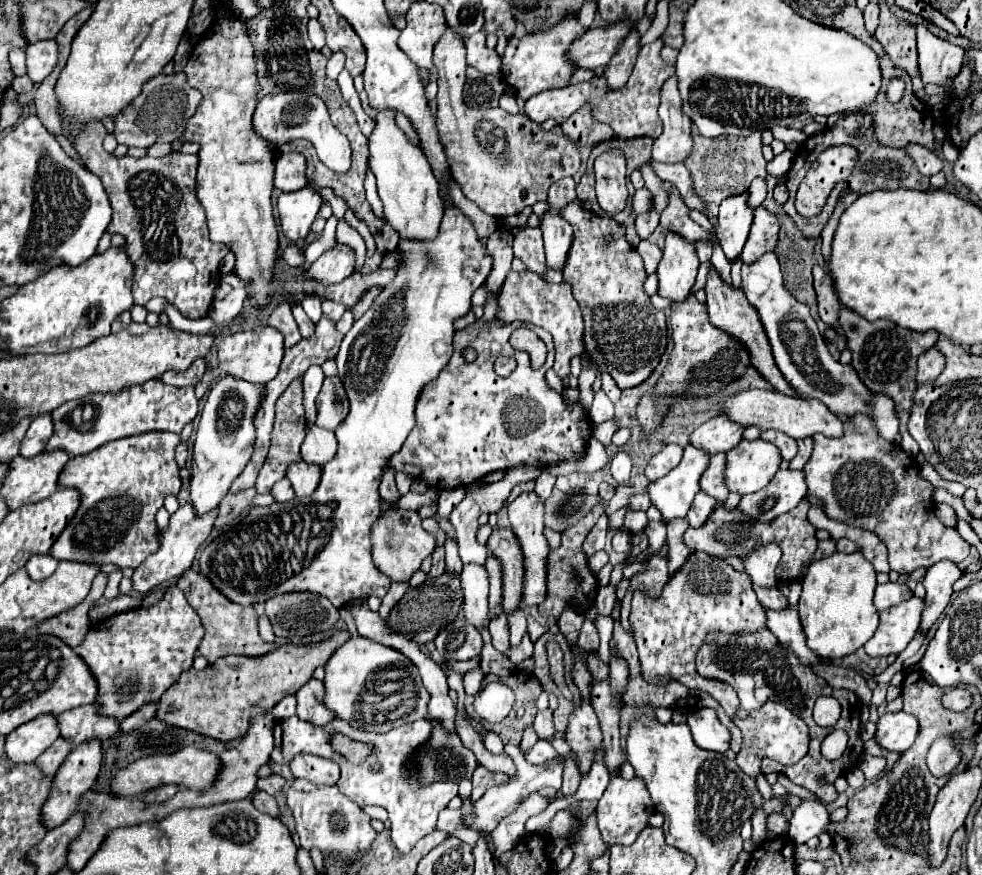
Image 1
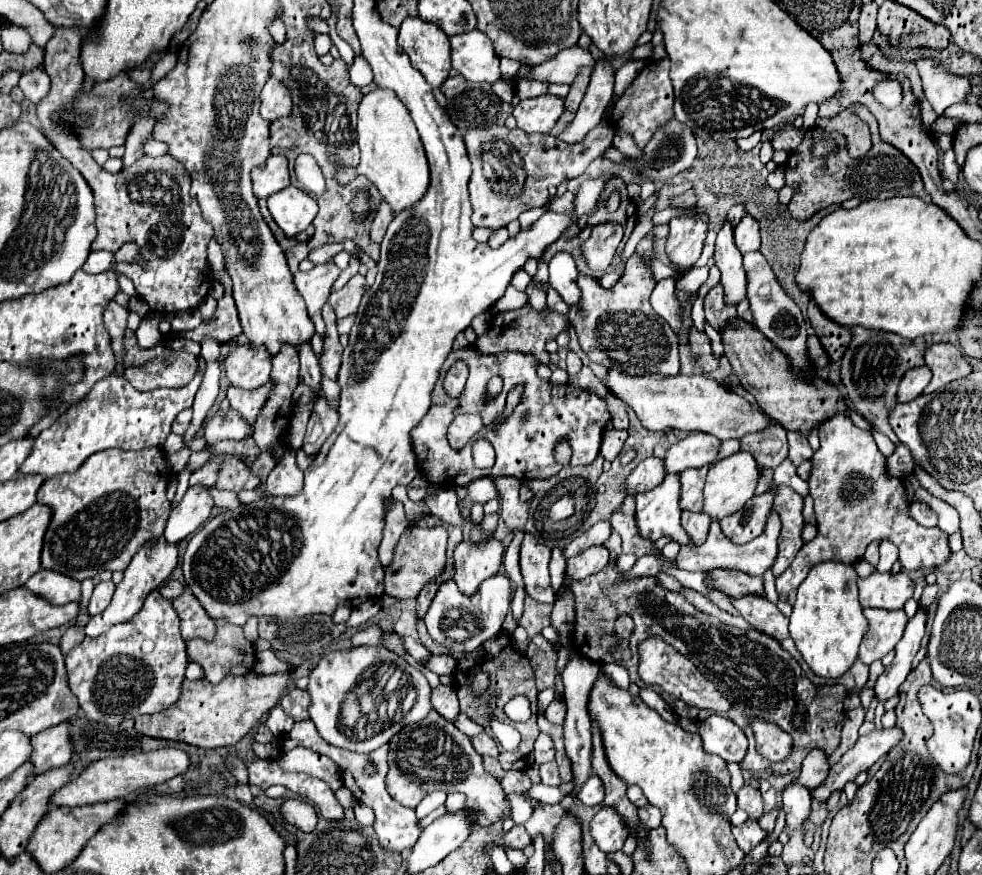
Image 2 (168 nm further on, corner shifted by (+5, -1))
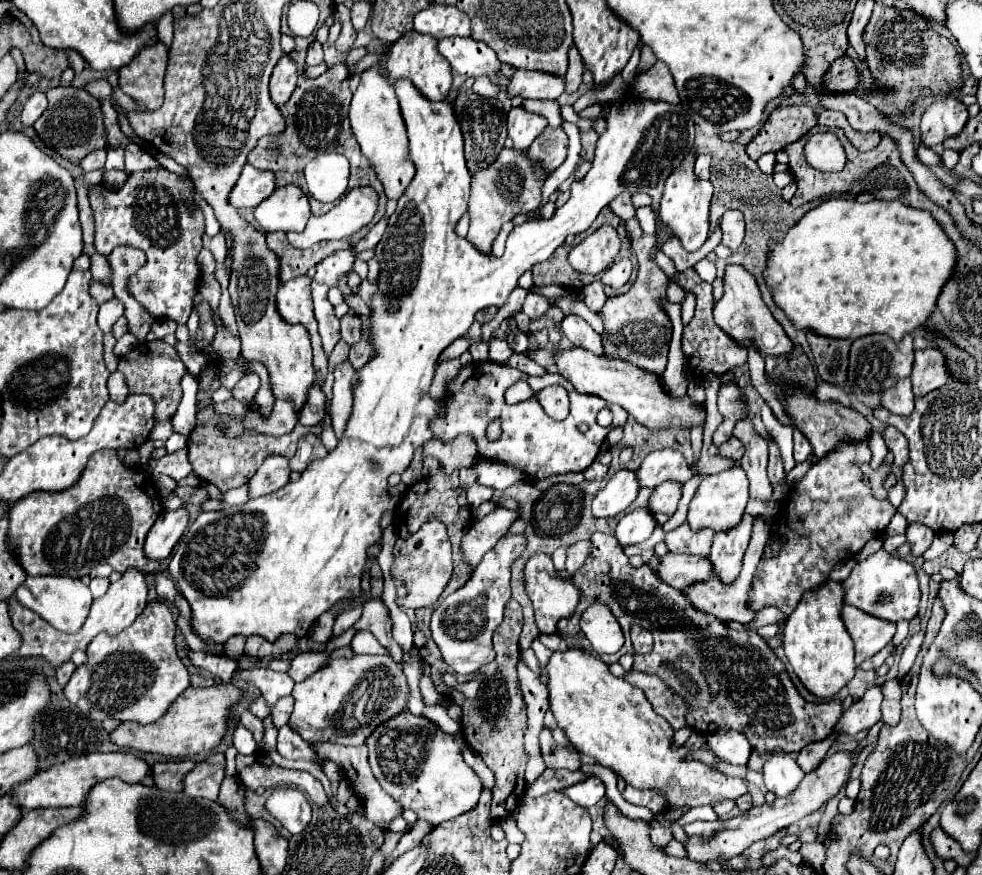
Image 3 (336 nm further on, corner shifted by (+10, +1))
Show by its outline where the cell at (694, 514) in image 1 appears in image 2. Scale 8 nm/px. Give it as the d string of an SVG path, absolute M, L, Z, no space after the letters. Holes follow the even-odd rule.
M683 511L683 515L681 515L681 525L683 525L683 529L687 531L687 535L691 537L691 541L695 545L703 545L705 543L705 537L707 537L707 531L709 531L709 523L711 523L711 519L705 513Z

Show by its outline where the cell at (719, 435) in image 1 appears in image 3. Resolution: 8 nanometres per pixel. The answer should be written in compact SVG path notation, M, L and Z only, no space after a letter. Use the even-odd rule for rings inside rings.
M676 449L652 451L638 469L638 479L642 487L658 487L668 479L686 483L690 477L692 469L686 463L686 457Z

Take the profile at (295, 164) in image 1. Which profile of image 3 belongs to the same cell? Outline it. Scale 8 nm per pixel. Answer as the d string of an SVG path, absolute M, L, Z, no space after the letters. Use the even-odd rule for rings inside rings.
M244 165L236 187L232 189L230 203L236 207L256 207L276 189L276 175L272 171L262 171L254 165Z

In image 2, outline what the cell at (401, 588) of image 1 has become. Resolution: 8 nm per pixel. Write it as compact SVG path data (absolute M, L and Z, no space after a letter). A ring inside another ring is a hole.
M369 627L369 629L357 631L357 633L351 637L351 647L361 647L361 645L377 645L379 635L381 635L381 629L379 629L379 627Z

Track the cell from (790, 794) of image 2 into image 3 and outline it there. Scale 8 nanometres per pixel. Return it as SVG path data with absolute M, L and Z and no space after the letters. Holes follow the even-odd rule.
M772 753L764 765L764 783L768 791L776 797L790 797L800 781L804 779L804 771L798 767L796 759L786 753Z

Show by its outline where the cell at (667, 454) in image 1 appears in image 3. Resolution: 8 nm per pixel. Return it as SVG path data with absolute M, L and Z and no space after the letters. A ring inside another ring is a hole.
M616 471L604 489L600 489L592 501L592 513L596 517L616 517L624 513L640 491L636 471Z

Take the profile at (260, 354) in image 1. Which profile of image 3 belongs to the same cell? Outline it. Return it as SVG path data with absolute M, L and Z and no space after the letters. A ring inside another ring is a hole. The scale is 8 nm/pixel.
M246 373L232 389L232 395L242 403L252 403L258 387L260 387L260 377L256 373Z

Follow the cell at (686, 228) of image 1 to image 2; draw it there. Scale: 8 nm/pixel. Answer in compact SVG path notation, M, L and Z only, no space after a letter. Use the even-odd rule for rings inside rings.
M721 285L713 287L705 295L705 317L707 317L707 323L717 331L725 329L725 325L737 317L737 309L733 305L725 305Z

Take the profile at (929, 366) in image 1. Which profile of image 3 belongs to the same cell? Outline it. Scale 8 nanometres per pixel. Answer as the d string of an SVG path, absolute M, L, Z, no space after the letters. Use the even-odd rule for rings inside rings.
M900 379L900 383L884 391L880 405L894 415L910 415L914 409L914 393L910 379Z

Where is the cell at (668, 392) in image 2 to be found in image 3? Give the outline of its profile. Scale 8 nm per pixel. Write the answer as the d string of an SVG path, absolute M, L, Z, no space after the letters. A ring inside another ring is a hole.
M580 347L560 351L556 355L556 365L558 373L568 379L576 387L576 391L600 395L608 403L622 405L638 423L648 429L692 429L704 425L706 421L706 405L692 405L692 399L688 395L678 397L668 393L654 371L640 369L620 359L592 355L590 351Z

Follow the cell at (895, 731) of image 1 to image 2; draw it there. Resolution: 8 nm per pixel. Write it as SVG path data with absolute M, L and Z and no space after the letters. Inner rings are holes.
M899 727L881 729L859 737L857 743L831 767L825 783L811 791L811 797L819 803L827 803L831 793L843 791L845 783L855 781L861 771L867 771L877 759L887 755L889 749L901 741L901 737L903 735Z

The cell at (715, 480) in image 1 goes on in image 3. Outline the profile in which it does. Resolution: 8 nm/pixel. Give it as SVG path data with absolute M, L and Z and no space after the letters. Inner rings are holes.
M664 481L654 489L654 495L648 503L650 511L654 511L658 525L666 523L678 509L678 501L682 497L682 483L678 481Z

